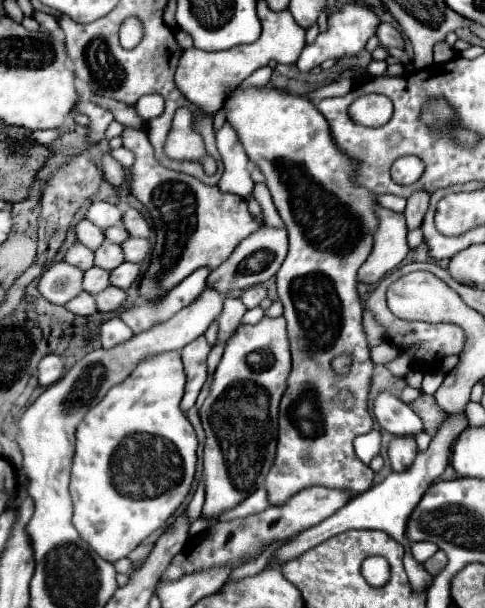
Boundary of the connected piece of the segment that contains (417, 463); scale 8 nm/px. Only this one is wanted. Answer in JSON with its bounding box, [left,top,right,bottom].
[277,413,469,563]

